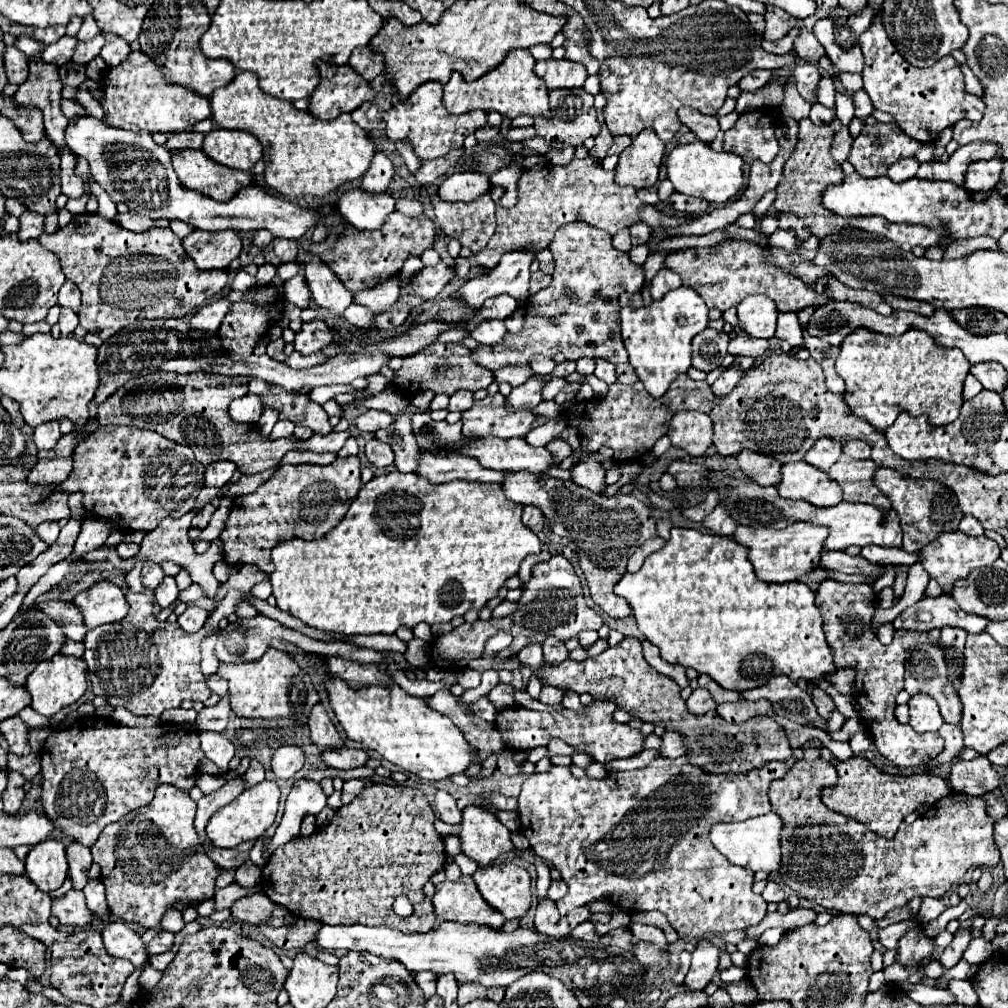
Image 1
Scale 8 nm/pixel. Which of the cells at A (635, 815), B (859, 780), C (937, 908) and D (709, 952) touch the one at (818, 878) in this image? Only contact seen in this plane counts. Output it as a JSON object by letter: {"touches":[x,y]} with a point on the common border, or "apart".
{"A":{"touches":[775,780]},"B":{"touches":[851,816]},"C":{"touches":[932,896]},"D":"apart"}

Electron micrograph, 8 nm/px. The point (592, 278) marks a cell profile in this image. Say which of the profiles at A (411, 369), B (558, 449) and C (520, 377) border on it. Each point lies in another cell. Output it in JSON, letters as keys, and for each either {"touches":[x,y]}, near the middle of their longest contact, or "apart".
{"A":{"touches":[478,363]},"B":"apart","C":{"touches":[511,365]}}

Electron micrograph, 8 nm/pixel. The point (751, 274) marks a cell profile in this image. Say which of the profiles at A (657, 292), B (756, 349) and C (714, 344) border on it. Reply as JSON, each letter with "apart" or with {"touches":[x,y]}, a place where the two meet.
{"A":{"touches":[674,272]},"B":"apart","C":"apart"}

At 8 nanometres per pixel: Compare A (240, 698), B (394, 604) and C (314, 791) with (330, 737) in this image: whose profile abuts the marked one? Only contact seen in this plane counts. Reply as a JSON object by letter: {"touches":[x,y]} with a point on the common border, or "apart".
{"A":{"touches":[310,712]},"B":"apart","C":"apart"}

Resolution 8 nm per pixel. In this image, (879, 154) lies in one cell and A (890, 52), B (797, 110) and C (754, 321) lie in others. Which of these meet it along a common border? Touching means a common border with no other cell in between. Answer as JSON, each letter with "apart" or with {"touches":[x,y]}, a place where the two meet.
{"A":{"touches":[908,135]},"B":"apart","C":"apart"}

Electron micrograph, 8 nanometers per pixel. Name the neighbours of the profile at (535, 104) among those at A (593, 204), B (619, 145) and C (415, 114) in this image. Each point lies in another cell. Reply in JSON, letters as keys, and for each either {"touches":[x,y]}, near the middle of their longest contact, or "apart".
{"A":"apart","B":"apart","C":{"touches":[457,114]}}

